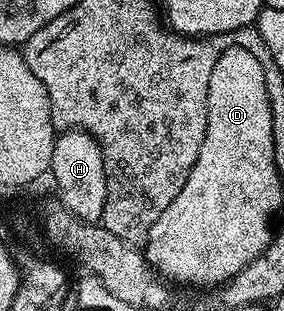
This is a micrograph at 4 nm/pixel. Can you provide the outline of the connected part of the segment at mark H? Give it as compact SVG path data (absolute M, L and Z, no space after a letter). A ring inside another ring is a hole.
M62 130L54 137L48 173L53 174L60 205L80 222L100 223L107 204L107 176L103 152L99 144L85 130Z

